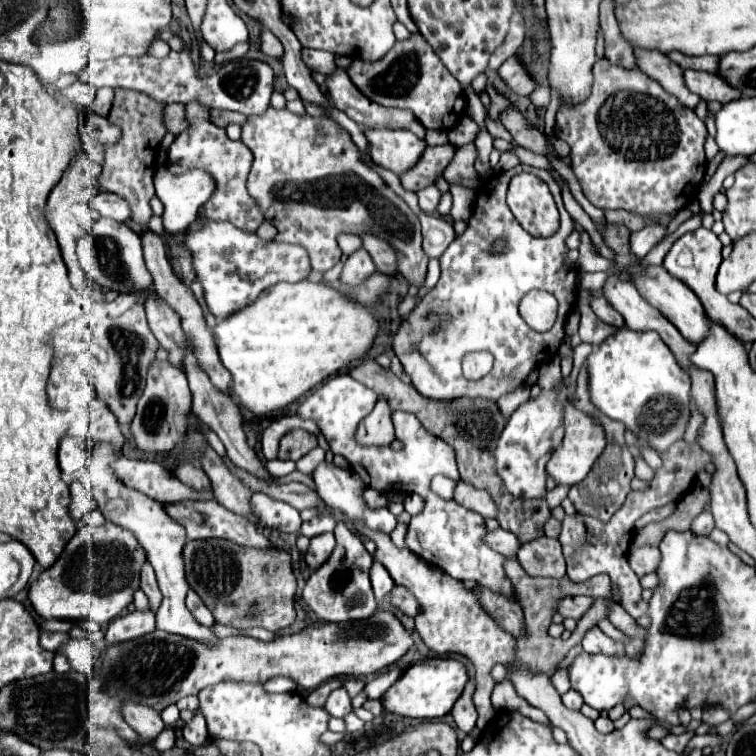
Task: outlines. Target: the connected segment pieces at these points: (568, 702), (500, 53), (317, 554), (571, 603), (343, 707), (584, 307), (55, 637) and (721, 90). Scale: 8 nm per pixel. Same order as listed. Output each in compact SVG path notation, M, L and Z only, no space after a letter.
M567 691L565 695L561 695L561 699L563 699L563 705L567 707L567 709L581 709L581 705L583 705L583 699L581 699L581 695L577 693L577 691Z
M515 13L515 15L511 17L511 27L509 27L507 37L503 39L501 47L499 47L499 49L495 49L495 53L493 53L493 55L491 55L491 59L489 59L489 69L497 71L505 59L509 59L511 55L515 55L515 51L517 51L517 49L519 49L519 45L523 43L523 37L525 37L523 19L521 19L521 15L519 15L519 13Z
M323 533L323 535L317 535L311 539L311 545L309 545L309 551L305 555L305 561L311 569L319 569L327 557L333 553L335 549L335 535L333 533Z
M565 597L565 599L559 599L557 613L563 617L579 619L591 607L591 603L593 603L591 597Z
M341 687L341 689L335 689L331 695L329 695L329 699L327 699L327 703L325 703L325 709L333 715L333 717L345 717L347 713L351 713L353 709L351 709L351 699L349 699L349 695L347 695L347 691Z
M585 297L579 299L579 309L581 309L581 323L579 323L579 337L583 343L589 343L593 347L601 345L609 335L613 335L617 329L599 321L595 313L589 307L589 301Z
M41 633L39 643L41 643L41 647L45 647L49 651L55 651L57 645L61 645L61 643L67 641L67 637L69 635L63 635L63 633Z
M685 69L683 73L685 85L691 93L699 95L705 101L721 101L721 103L729 103L733 99L739 99L741 93L727 87L725 81L721 81L717 75L713 73L703 73L703 71L695 71L695 69Z

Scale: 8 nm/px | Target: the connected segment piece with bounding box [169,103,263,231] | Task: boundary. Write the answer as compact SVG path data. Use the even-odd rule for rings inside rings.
M189 103L185 107L187 119L191 121L191 129L179 133L173 145L169 147L169 171L177 175L187 169L201 167L207 173L211 173L217 187L211 199L203 205L203 217L229 221L243 231L257 231L263 223L263 213L259 213L259 205L255 205L255 201L251 201L251 195L247 193L247 173L251 171L253 153L243 145L243 141L231 141L225 135L225 129L215 127L209 121L209 111L205 107L201 107L199 103Z

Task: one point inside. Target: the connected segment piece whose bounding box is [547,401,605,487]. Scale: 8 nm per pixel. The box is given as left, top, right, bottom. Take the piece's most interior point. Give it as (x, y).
(584, 441)

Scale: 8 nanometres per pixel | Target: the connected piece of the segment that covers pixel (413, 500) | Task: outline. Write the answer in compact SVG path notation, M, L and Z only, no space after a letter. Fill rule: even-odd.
M407 495L407 499L405 499L405 511L409 515L421 513L423 511L423 505L425 505L425 501L419 495Z

